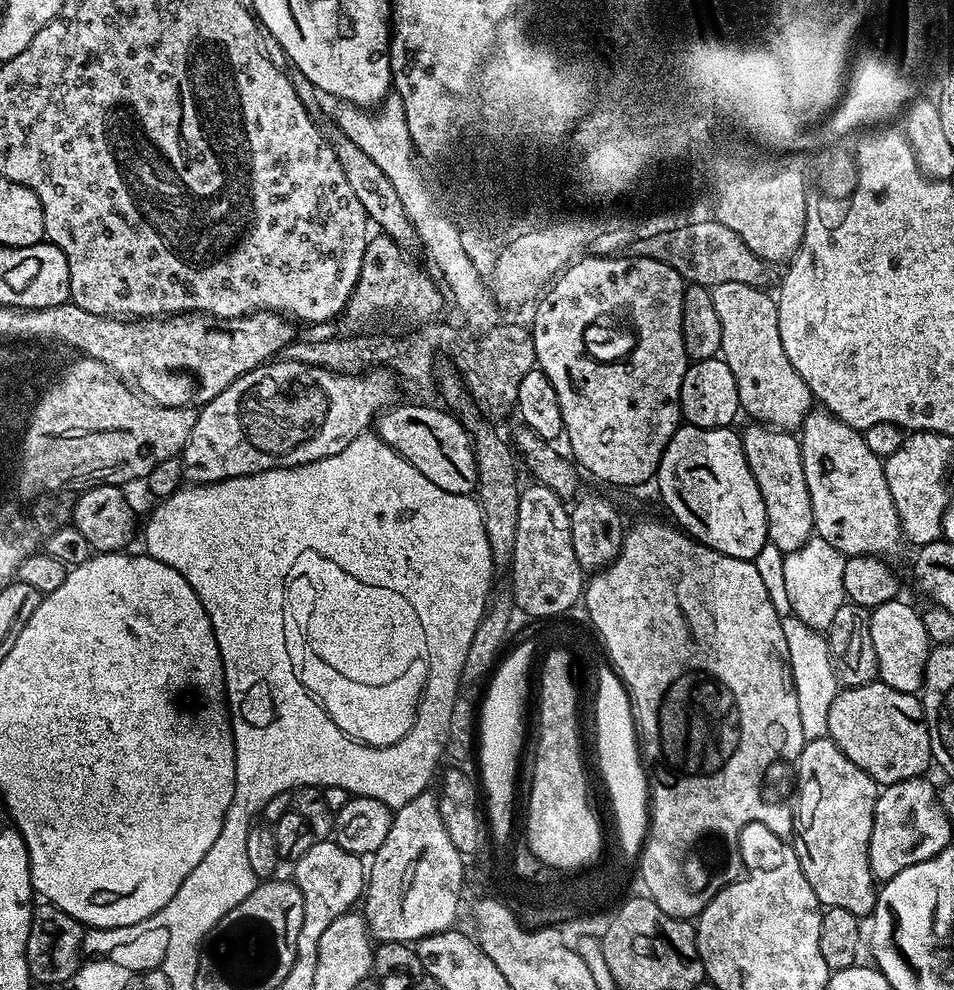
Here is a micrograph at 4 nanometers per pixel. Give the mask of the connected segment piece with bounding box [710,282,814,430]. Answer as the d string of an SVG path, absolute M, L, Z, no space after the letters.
M724 282L712 286L710 291L718 326L722 326L719 355L726 366L730 366L730 374L734 374L741 409L749 412L753 421L770 424L773 428L799 429L814 408L814 397L798 370L790 366L790 358L786 358L778 330L776 300L768 297L764 288L742 282Z

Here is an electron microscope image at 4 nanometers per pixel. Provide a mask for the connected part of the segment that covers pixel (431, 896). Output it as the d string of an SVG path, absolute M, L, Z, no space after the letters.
M435 791L418 794L418 798L410 798L406 806L395 809L390 822L390 834L386 834L386 842L378 846L371 860L370 871L366 876L366 891L362 896L362 915L369 932L377 941L389 940L406 944L427 936L437 936L453 927L453 909L460 885L460 863L464 861L464 857L456 849L454 842L450 842L450 834L440 813L440 797Z

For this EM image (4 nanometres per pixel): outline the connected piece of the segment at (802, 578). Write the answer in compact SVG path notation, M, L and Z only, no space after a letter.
M813 536L802 547L783 555L782 562L782 588L788 602L787 609L804 624L814 630L826 632L841 606L846 602L844 587L842 586L843 571L847 557L834 546L822 538Z

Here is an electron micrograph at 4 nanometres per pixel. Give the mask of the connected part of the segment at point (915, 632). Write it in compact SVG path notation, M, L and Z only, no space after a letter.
M903 598L882 602L882 606L870 612L870 639L874 642L874 654L878 654L878 676L882 683L899 692L919 693L924 687L924 667L930 651L923 615L919 611L915 612Z

